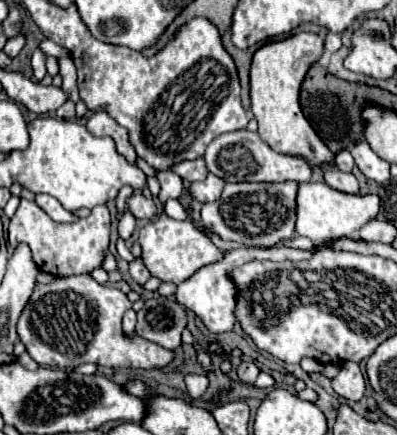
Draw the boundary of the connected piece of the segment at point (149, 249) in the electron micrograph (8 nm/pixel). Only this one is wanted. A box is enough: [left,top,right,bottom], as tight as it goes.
[138,211,224,283]

